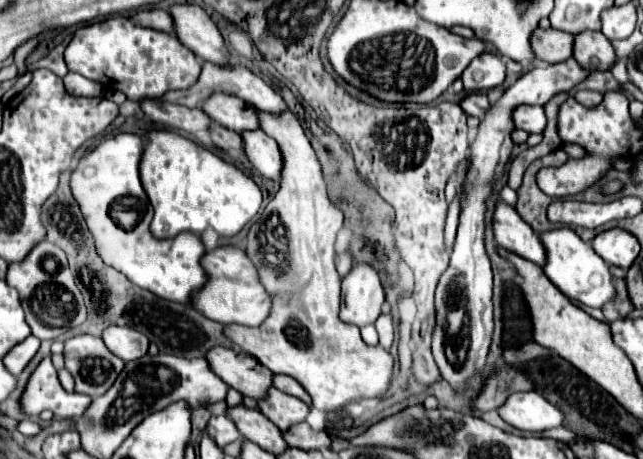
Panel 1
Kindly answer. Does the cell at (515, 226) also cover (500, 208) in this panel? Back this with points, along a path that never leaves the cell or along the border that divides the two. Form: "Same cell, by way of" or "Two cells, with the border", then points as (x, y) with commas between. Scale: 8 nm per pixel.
Same cell, by way of (509, 217)

